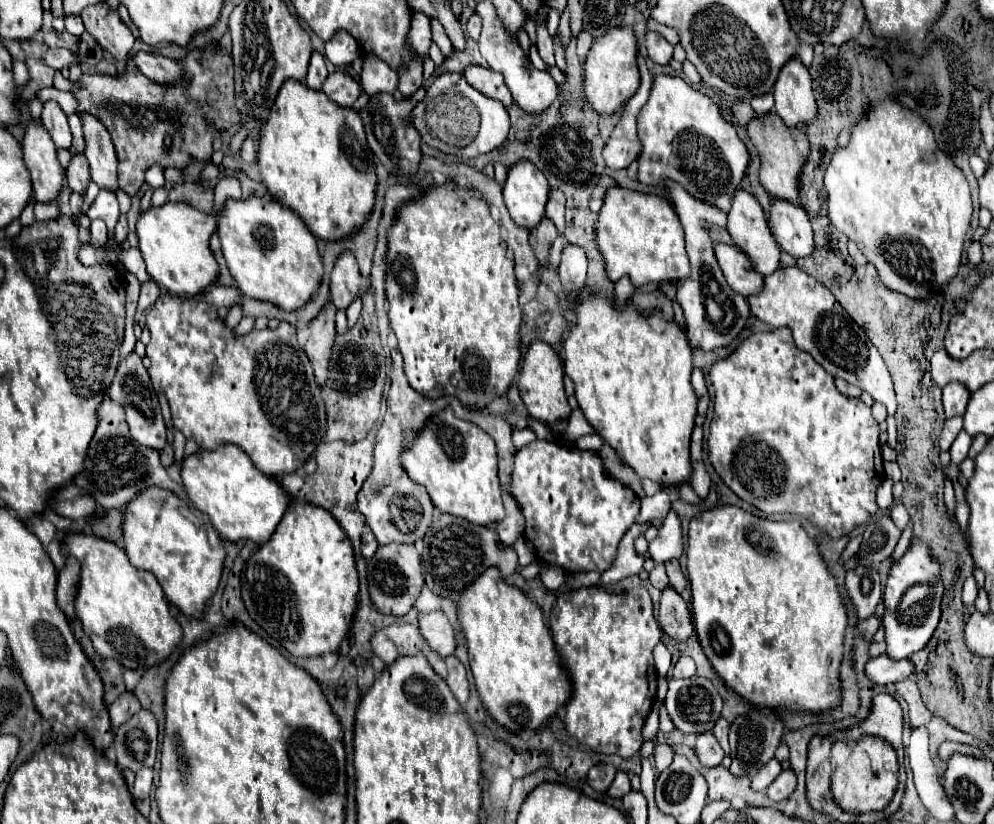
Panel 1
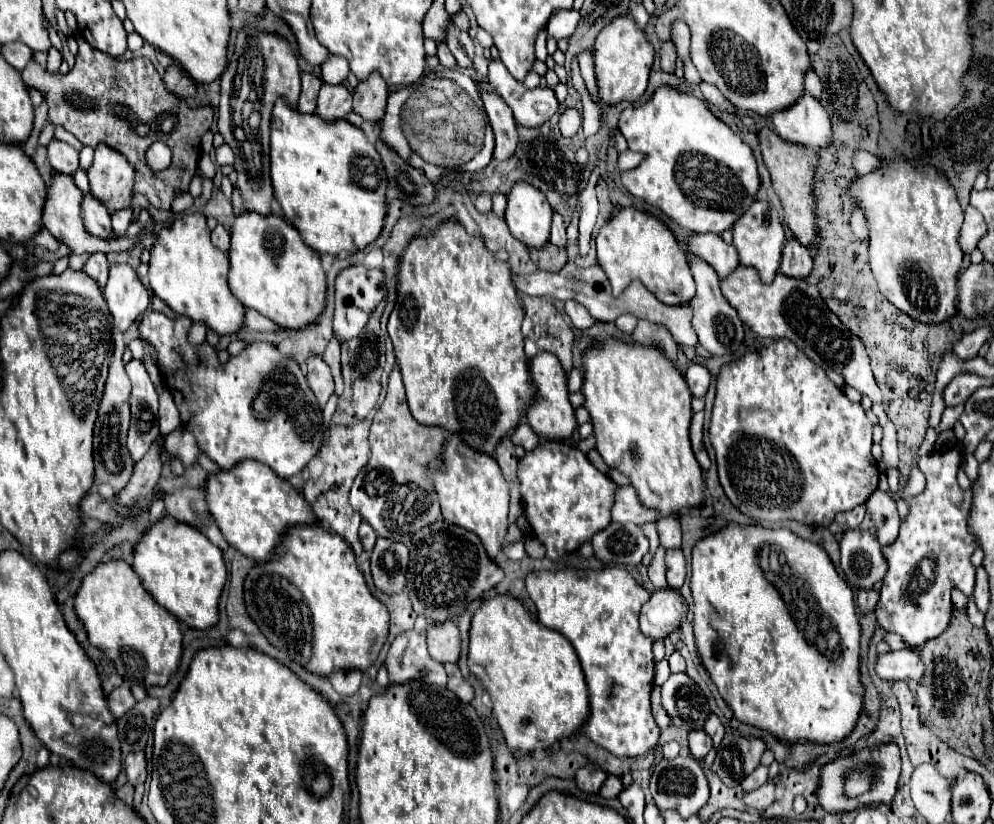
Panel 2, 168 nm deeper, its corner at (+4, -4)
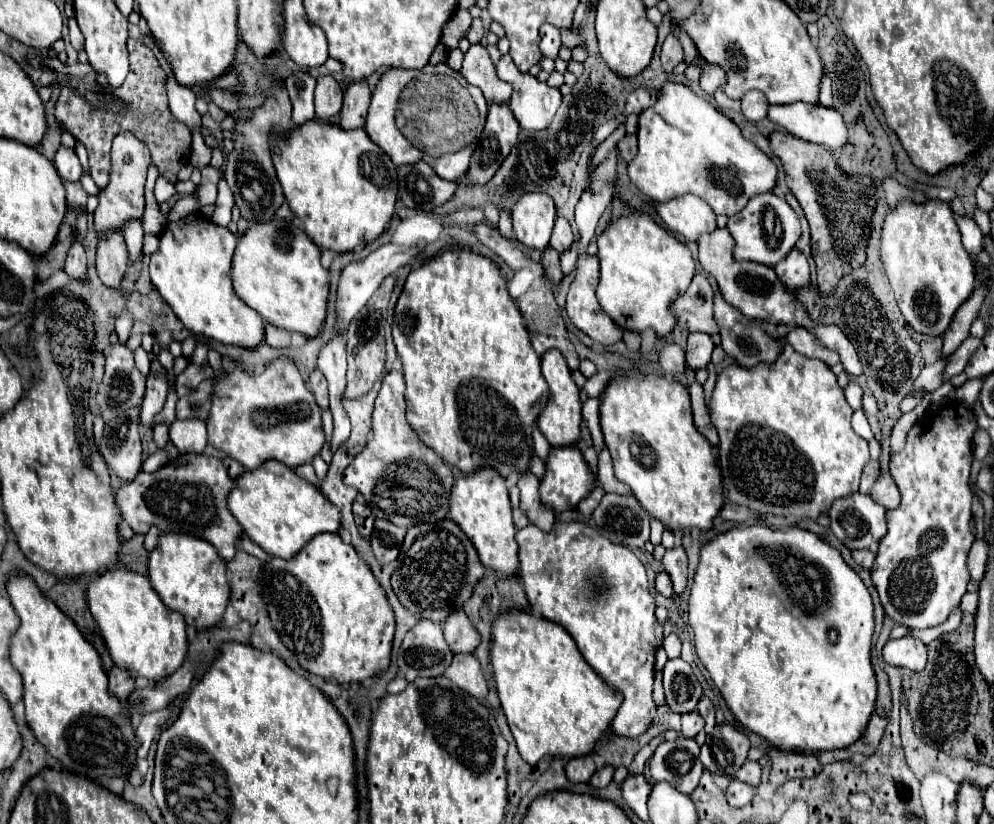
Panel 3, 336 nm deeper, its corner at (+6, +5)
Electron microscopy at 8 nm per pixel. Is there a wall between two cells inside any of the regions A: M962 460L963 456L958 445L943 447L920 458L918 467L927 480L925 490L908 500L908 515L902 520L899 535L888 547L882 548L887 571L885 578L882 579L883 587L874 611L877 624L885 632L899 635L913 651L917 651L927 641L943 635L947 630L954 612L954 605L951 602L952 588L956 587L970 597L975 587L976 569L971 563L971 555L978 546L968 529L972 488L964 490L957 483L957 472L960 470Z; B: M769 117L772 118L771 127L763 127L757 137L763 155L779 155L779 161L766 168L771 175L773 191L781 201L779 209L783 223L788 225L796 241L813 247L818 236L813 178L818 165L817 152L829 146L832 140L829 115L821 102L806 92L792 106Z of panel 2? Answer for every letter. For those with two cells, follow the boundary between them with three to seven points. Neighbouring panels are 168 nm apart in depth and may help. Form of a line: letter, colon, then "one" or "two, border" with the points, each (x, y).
A: one
B: two, border (770, 127), (784, 140), (809, 146), (816, 153)

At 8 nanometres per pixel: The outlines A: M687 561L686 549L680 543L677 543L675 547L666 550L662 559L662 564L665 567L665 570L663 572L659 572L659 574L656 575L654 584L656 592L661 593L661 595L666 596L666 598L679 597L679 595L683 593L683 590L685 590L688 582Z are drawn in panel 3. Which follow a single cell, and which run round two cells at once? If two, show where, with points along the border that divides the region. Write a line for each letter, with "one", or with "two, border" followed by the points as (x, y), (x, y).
A: two, border (663, 571), (670, 577), (672, 591), (675, 596)

